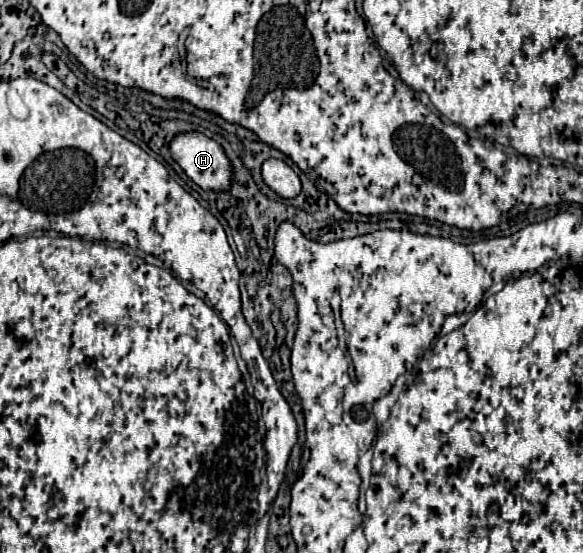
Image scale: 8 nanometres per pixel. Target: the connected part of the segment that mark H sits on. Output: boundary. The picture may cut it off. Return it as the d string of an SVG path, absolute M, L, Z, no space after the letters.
M191 130L191 132L179 132L171 142L169 142L169 152L173 160L183 168L183 172L203 190L215 190L215 192L227 192L231 188L233 180L233 166L231 160L227 158L225 150L221 148L219 142L213 138L205 136L203 132Z

